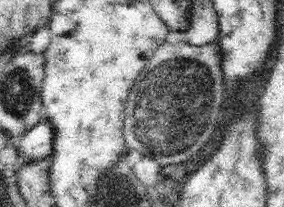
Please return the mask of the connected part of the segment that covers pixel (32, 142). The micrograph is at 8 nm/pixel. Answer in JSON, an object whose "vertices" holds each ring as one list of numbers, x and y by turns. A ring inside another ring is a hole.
{"vertices":[[43,117,32,129,28,130,21,138,18,146,20,159,42,160,52,154,54,143,54,126,48,118]]}

